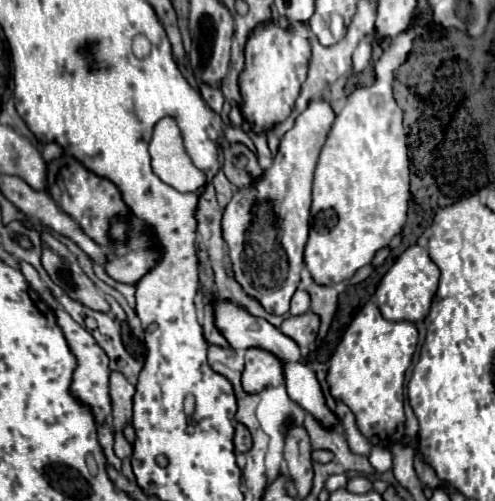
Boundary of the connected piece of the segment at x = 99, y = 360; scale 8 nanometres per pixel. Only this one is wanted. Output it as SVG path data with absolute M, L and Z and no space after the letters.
M59 310L55 312L57 314L57 324L61 326L65 338L67 338L67 344L71 348L71 352L75 354L77 358L77 368L73 372L73 382L71 382L71 394L75 400L79 400L81 404L85 404L95 422L99 426L103 426L107 422L107 418L111 416L111 396L109 396L109 358L105 356L105 352L95 344L93 336L83 328L79 326L73 318L69 318L69 314L65 314L65 310Z

